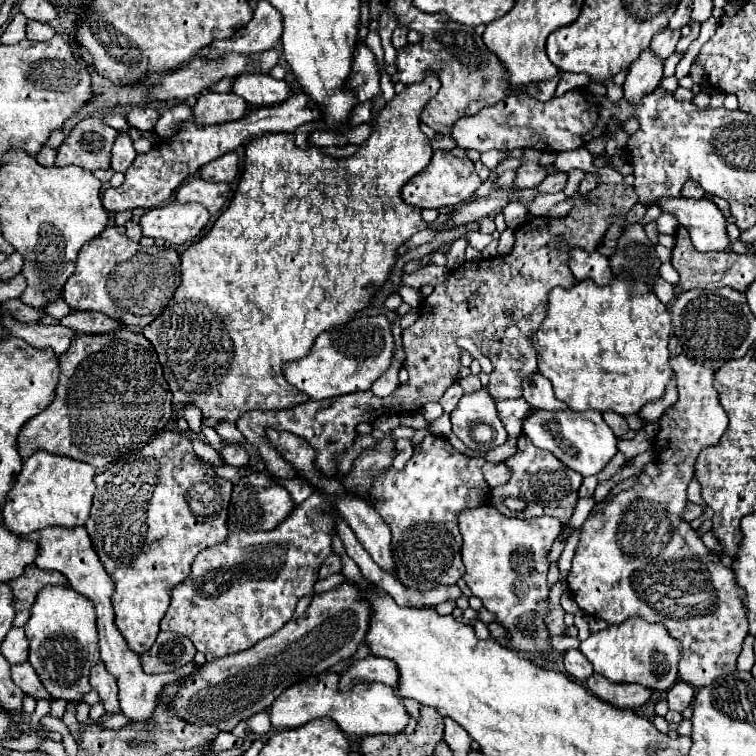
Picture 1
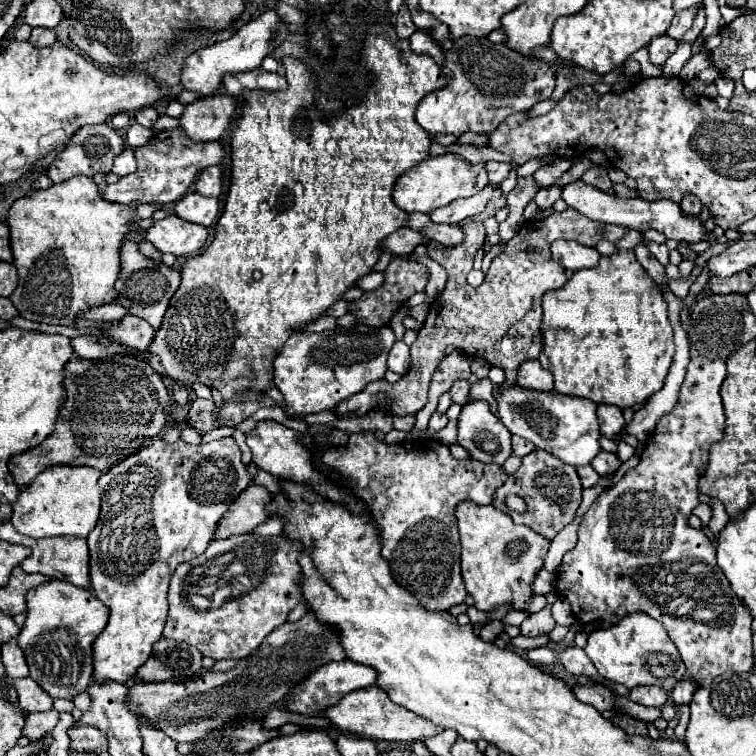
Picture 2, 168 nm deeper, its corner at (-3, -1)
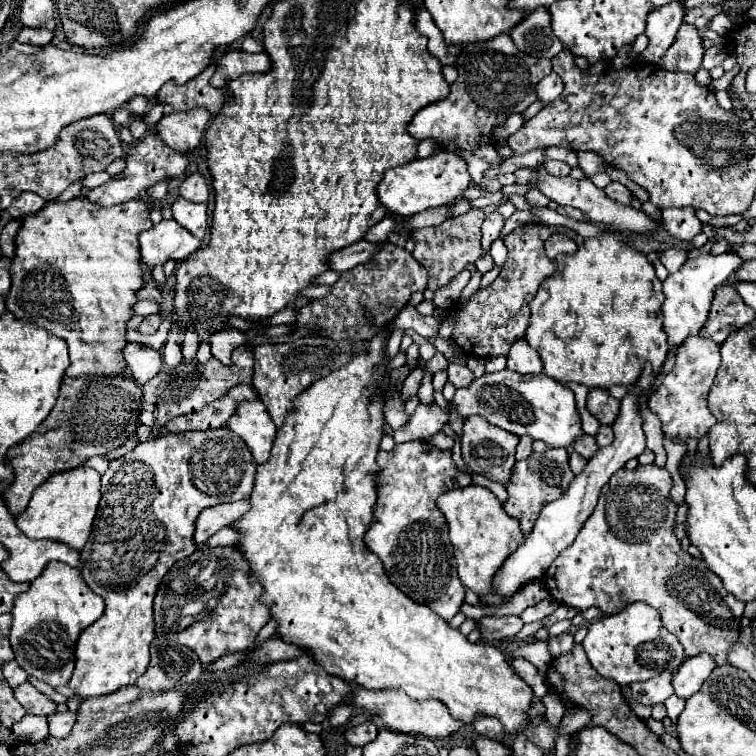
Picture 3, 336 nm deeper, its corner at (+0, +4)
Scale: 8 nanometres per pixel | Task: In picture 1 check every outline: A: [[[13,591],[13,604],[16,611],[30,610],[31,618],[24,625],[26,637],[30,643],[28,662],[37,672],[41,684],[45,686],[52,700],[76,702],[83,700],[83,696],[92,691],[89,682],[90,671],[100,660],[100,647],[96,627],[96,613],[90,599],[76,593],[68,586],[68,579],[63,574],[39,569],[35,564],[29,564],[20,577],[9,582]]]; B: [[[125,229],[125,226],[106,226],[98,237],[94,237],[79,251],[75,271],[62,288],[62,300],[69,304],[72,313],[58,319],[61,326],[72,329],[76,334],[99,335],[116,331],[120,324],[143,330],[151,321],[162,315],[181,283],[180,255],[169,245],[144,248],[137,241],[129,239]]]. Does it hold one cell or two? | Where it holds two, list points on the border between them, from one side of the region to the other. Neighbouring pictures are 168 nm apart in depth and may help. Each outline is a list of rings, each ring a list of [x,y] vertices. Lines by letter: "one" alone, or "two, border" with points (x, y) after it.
A: two, border (67, 586), (45, 586), (36, 595), (30, 610)
B: two, border (72, 310), (100, 311), (114, 317), (120, 323)

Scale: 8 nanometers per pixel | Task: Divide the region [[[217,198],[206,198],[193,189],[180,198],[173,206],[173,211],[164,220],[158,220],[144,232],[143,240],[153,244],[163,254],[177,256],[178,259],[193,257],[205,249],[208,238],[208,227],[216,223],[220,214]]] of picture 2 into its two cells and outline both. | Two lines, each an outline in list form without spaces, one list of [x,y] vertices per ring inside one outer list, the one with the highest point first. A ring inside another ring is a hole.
[[[192,189],[175,202],[172,213],[191,224],[201,224],[208,228],[216,223],[220,208],[217,198],[206,198]]]
[[[169,212],[164,220],[158,220],[144,232],[143,240],[153,244],[163,254],[177,256],[178,259],[193,257],[205,249],[208,228],[201,224],[191,224]]]

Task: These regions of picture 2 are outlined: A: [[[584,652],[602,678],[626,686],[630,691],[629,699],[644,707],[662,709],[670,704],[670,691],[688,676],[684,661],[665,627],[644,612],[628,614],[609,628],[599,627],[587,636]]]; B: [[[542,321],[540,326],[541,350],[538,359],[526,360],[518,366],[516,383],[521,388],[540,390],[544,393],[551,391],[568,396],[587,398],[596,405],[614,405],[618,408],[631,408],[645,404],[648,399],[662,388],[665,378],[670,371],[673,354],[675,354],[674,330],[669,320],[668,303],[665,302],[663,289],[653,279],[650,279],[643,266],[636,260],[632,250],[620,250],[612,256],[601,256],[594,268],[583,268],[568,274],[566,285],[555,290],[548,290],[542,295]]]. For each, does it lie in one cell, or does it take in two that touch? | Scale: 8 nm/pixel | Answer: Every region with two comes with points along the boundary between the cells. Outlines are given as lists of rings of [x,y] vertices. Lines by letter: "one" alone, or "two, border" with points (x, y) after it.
A: two, border (629, 689), (638, 685), (659, 685), (669, 692)
B: two, border (536, 359), (551, 372), (553, 390)

